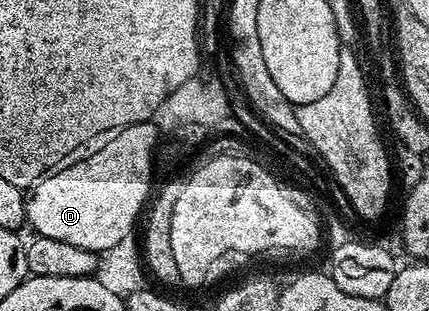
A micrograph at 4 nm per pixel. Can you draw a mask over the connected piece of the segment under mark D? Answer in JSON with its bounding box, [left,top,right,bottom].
[25,119,159,254]

